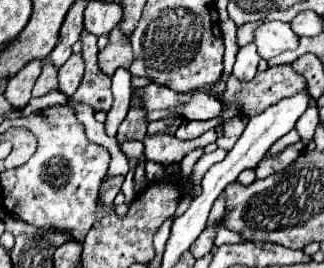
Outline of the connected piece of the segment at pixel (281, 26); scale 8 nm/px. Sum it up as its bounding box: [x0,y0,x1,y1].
[254,22,298,60]

